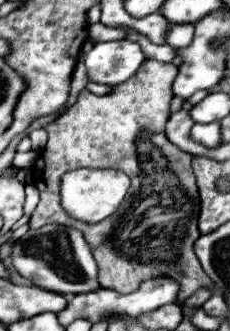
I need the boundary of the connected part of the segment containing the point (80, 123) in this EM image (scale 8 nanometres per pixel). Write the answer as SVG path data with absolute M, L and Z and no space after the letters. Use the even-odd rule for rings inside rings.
M147 59L139 73L131 77L125 83L119 83L113 87L111 93L107 95L95 95L83 89L79 93L79 99L73 107L69 107L61 117L57 117L53 123L45 127L48 134L47 145L39 159L35 161L33 167L33 185L41 191L41 201L31 215L31 229L39 229L47 223L57 223L65 227L79 229L85 237L85 241L91 245L93 257L99 265L99 285L105 289L113 289L117 293L133 293L143 281L151 277L171 277L179 281L181 293L177 305L181 305L183 299L193 295L195 291L202 287L214 288L214 284L205 275L205 271L199 265L199 259L193 253L193 243L199 237L197 229L197 217L199 217L199 193L191 169L191 159L193 155L181 151L175 147L167 135L165 135L165 123L169 117L169 103L173 99L171 85L177 77L179 69L173 63L161 63L155 59ZM79 167L93 167L93 169L103 169L103 167L115 167L121 169L131 177L131 189L125 201L121 203L117 215L111 215L105 223L69 223L69 215L63 211L59 203L59 183L61 175L79 169Z

